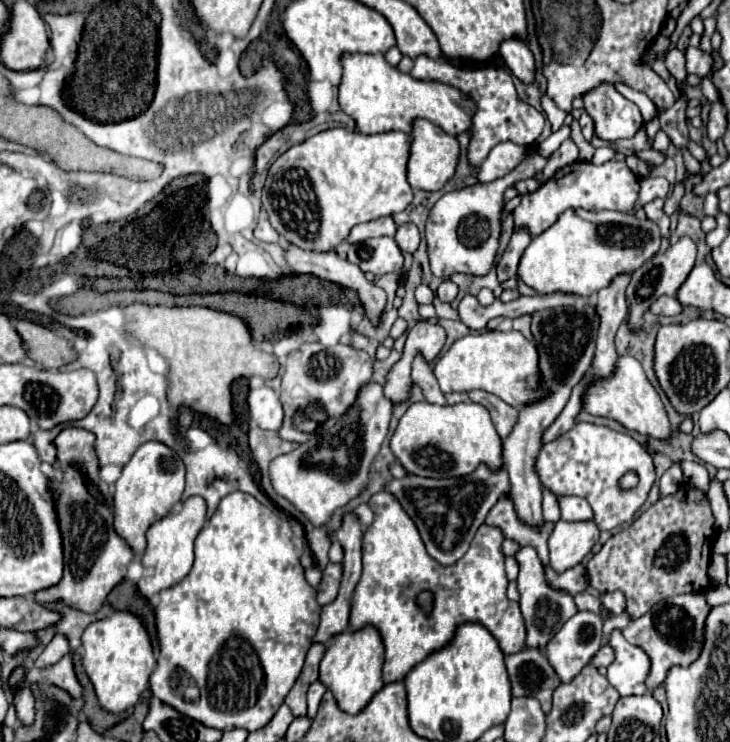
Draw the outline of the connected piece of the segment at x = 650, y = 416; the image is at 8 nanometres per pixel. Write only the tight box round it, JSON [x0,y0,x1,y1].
[582,356,670,440]

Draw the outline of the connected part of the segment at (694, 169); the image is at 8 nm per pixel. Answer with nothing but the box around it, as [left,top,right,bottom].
[680,147,700,175]

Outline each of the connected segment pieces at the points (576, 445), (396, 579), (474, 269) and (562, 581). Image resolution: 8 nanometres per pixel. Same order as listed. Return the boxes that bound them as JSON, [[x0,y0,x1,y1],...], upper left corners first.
[[534,422,656,530],[350,492,526,684],[426,154,548,278],[544,564,588,596]]

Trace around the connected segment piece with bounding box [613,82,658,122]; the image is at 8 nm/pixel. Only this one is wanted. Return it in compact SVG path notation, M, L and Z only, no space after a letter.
M616 82L613 85L625 98L633 101L638 106L644 122L658 117L654 103L646 96L646 94L644 94L644 92L635 91L620 82Z

